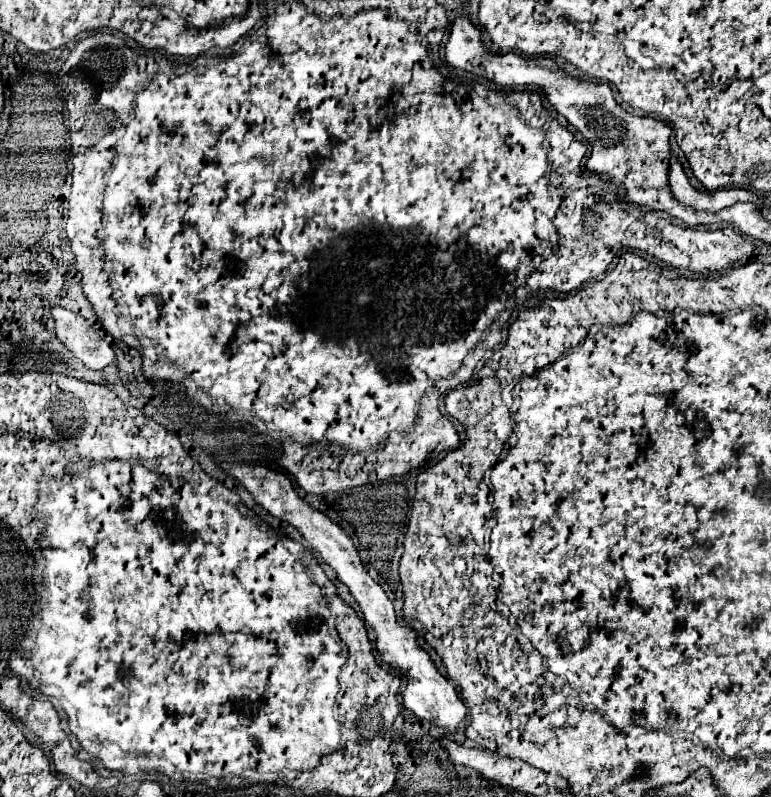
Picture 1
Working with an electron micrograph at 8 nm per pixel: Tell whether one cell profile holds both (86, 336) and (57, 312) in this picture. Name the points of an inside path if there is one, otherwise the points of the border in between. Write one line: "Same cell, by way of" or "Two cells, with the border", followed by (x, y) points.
Same cell, by way of (72, 321)

